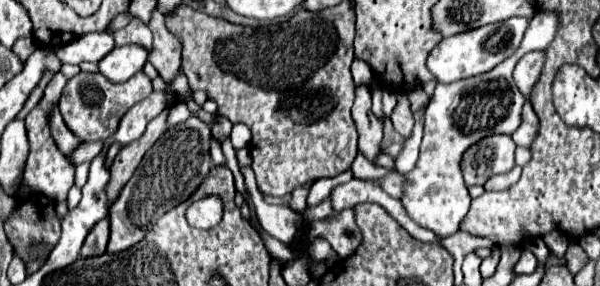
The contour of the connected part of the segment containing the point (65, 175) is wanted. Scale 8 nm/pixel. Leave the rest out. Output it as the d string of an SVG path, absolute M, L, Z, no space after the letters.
M58 75L54 81L50 81L50 85L46 87L46 93L44 93L44 99L38 103L38 107L34 107L28 117L26 117L26 133L28 133L28 141L30 141L30 155L28 155L28 163L26 163L26 171L24 171L24 185L28 185L32 191L36 193L44 193L46 197L50 197L52 201L66 201L66 195L68 195L68 189L74 185L74 167L68 163L66 155L62 155L50 135L50 129L48 129L48 111L50 107L60 99L60 91L64 89L66 85L66 77L64 75Z

